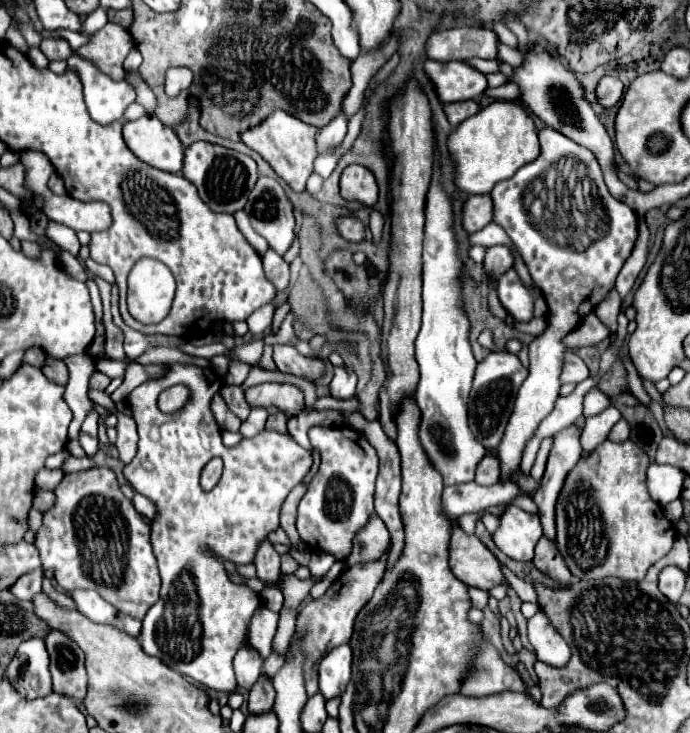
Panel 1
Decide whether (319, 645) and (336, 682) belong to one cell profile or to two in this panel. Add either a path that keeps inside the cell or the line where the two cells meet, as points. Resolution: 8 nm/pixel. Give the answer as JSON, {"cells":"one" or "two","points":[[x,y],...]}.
{"cells":"two","points":[[319,691],[318,668],[322,658],[325,658],[326,654],[329,654],[334,648],[349,644]]}

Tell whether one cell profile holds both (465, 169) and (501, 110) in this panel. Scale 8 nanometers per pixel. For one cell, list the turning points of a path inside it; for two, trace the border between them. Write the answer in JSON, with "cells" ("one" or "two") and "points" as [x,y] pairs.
{"cells":"one","points":[[485,120],[497,111]]}

